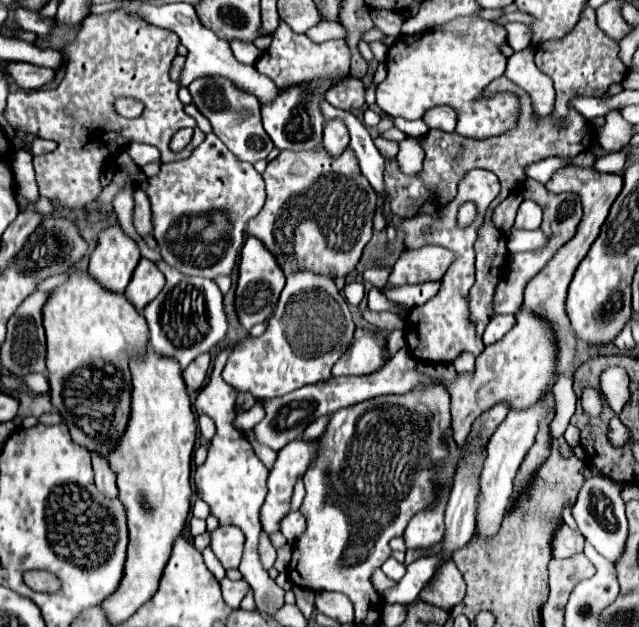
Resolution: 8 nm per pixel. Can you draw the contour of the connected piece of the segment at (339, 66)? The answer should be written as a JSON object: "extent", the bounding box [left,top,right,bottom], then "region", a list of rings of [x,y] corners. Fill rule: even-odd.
{"extent":[256,22,348,88],"region":[[[280,22],[278,30],[272,34],[272,44],[264,56],[256,60],[256,70],[270,80],[276,82],[278,88],[292,88],[304,84],[320,84],[334,82],[348,74],[348,46],[344,40],[328,40],[322,44],[314,44],[308,36],[292,32],[284,22]]]}

